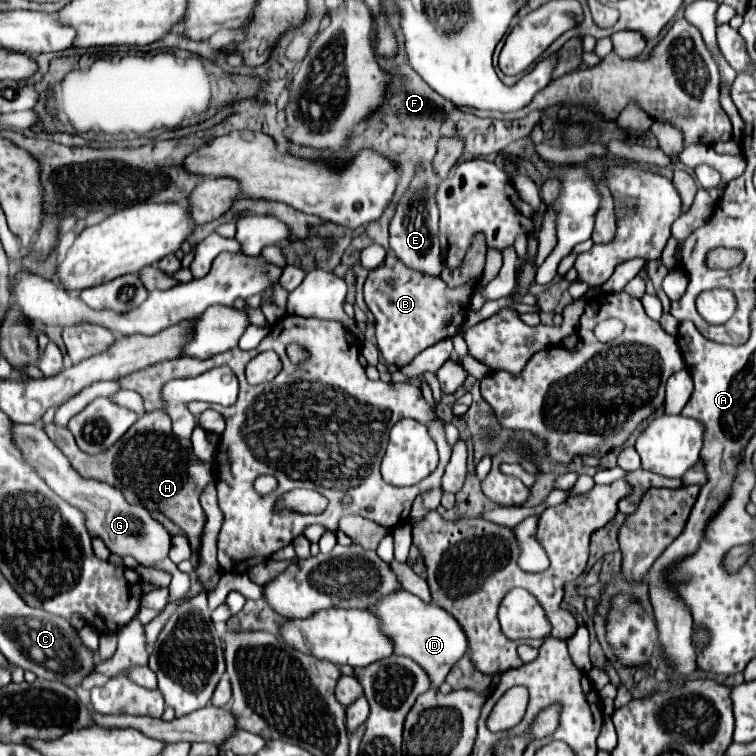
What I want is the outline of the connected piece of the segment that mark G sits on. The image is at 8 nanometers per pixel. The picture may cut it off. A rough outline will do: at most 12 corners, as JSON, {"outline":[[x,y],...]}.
{"outline":[[35,424],[15,444],[93,538],[151,566],[171,534],[115,486],[83,478]]}

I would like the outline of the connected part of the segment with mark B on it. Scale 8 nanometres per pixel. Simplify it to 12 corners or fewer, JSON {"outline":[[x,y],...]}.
{"outline":[[389,250],[365,282],[393,366],[459,334],[481,276],[449,290]]}

